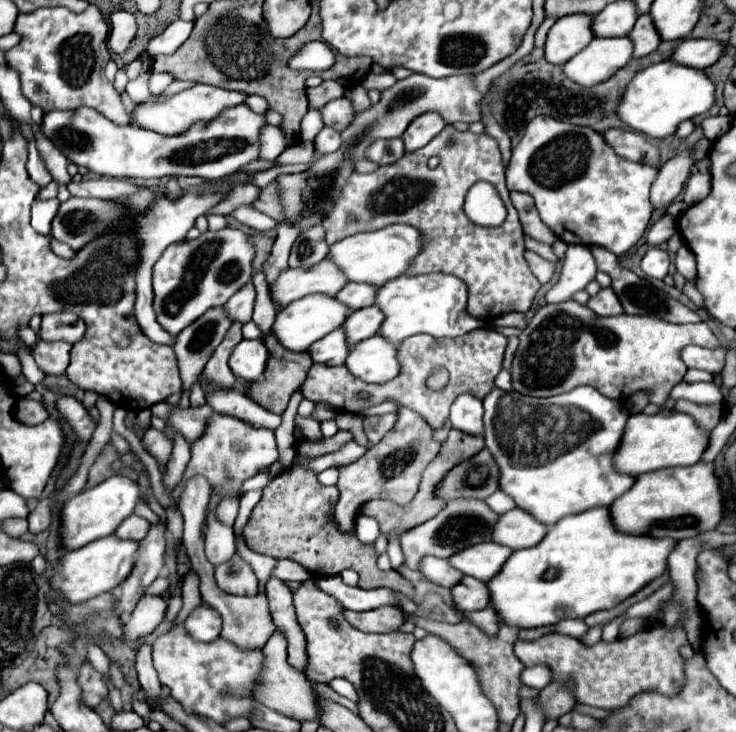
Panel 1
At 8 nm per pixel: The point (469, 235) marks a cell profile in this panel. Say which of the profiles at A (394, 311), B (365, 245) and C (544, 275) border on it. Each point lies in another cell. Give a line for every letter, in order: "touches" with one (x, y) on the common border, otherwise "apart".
A: touches (463, 282)
B: touches (386, 226)
C: touches (531, 269)

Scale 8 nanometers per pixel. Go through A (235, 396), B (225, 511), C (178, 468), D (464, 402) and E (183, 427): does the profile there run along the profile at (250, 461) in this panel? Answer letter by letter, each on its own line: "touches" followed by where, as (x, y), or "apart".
A: touches (243, 420)
B: touches (231, 493)
C: touches (186, 467)
D: apart
E: touches (203, 429)

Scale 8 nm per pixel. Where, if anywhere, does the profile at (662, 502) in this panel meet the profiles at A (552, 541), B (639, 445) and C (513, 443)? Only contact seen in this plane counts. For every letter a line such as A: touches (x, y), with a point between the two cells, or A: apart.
A: touches (638, 534)
B: touches (669, 466)
C: touches (625, 491)

